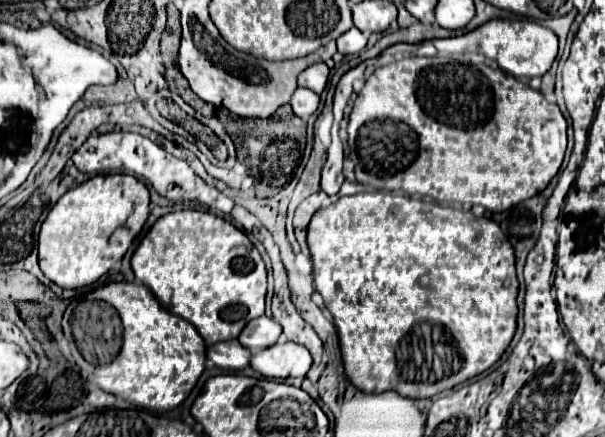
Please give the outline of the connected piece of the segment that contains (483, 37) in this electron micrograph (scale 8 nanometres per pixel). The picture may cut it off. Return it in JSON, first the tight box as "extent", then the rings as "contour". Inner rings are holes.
{"extent":[432,20,558,80],"contour":[[[492,20],[492,22],[486,22],[486,24],[478,26],[476,30],[466,32],[462,36],[432,40],[432,44],[440,52],[484,54],[486,58],[498,62],[498,66],[504,72],[512,74],[514,78],[522,78],[522,80],[530,80],[534,76],[544,76],[550,70],[550,66],[558,54],[556,34],[544,26],[540,26],[536,22],[528,22],[528,20]]]}

